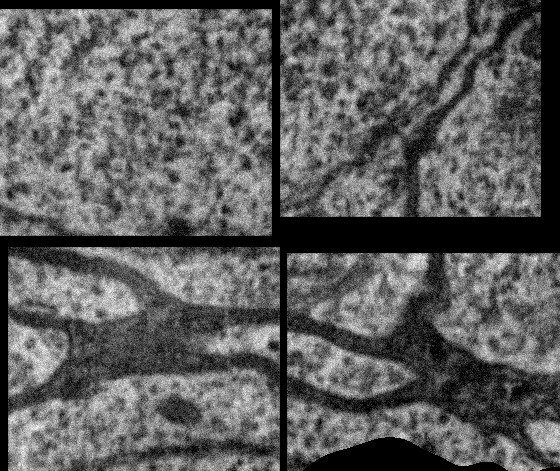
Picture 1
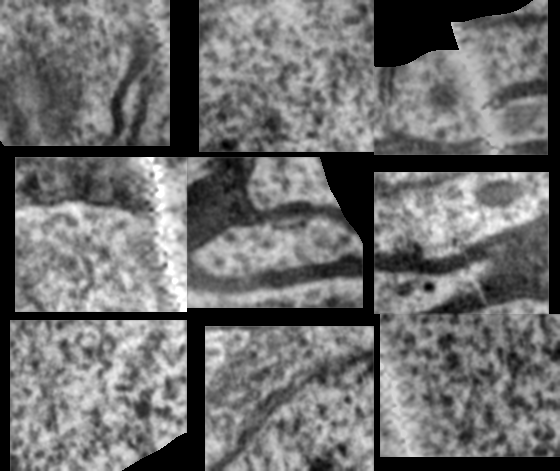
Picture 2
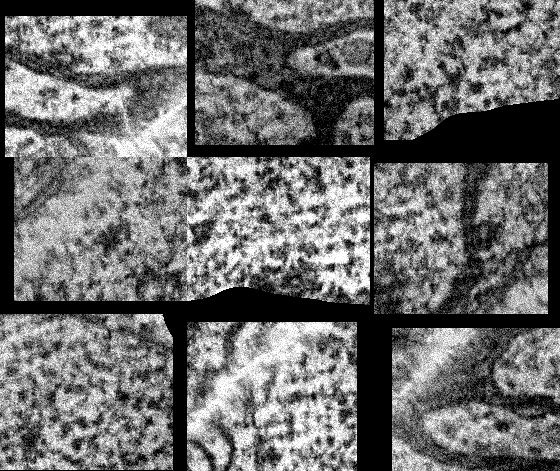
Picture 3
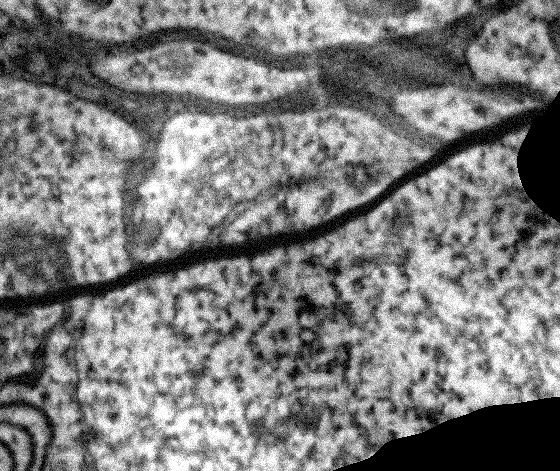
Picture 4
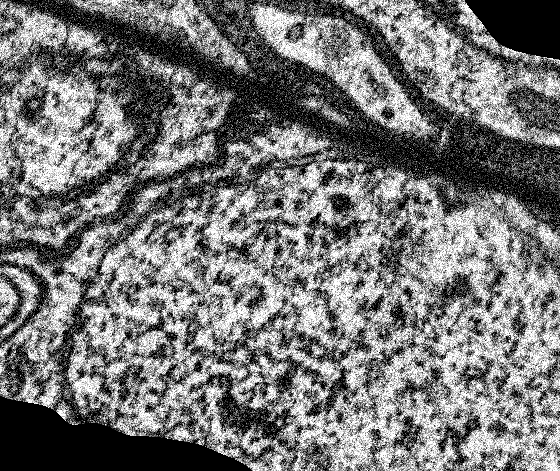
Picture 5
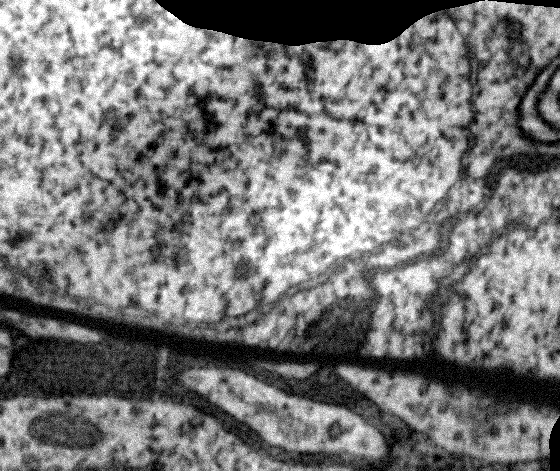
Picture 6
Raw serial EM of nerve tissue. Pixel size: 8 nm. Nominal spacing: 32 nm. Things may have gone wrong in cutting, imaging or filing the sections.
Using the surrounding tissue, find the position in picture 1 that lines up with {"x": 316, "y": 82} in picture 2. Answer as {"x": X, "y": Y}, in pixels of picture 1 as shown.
{"x": 78, "y": 141}

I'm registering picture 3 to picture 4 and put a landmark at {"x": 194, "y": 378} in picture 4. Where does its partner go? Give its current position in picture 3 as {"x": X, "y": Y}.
{"x": 197, "y": 236}

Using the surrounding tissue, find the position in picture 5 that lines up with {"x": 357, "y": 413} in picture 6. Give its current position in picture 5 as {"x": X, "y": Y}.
{"x": 264, "y": 49}

